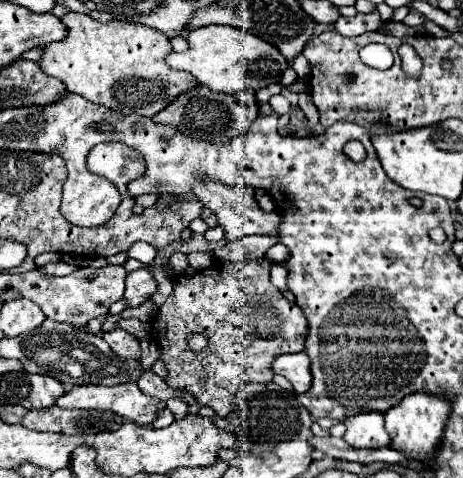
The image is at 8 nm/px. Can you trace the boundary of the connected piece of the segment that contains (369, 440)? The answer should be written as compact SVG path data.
M369 411L369 413L347 417L345 427L347 431L343 439L349 443L349 447L373 449L373 447L387 447L391 443L389 433L385 431L385 417L379 411Z

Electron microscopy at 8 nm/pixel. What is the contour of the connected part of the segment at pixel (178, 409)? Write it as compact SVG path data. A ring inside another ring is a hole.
M179 398L168 399L166 407L171 410L176 420L185 418L185 415L188 413L188 405Z

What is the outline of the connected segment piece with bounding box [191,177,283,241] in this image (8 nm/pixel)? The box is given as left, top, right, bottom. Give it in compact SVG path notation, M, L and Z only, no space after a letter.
M199 177L191 189L197 195L197 199L217 215L219 225L225 229L225 237L229 241L237 241L243 235L273 235L277 231L277 225L283 221L283 215L279 211L265 213L257 207L255 189L251 185L231 185L229 187L229 185L221 185L219 181L205 179L205 177L201 181Z

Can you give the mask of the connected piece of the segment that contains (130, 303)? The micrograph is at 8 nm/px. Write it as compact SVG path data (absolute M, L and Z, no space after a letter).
M143 267L143 269L127 273L123 299L125 299L127 307L139 307L155 293L155 289L157 289L157 283L155 283L153 275L149 273L149 269Z

